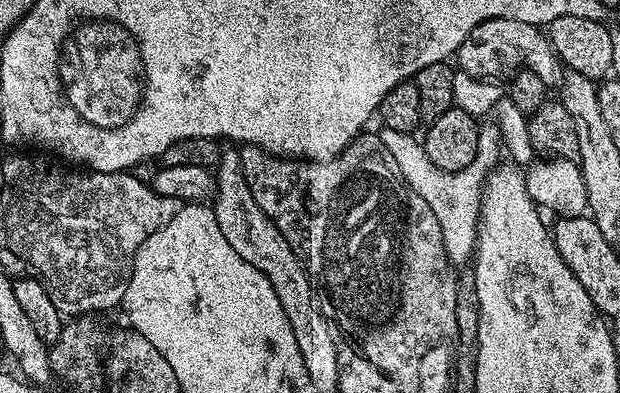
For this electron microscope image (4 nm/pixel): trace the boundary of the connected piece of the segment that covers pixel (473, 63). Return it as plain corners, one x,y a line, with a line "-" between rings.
490,18
482,22
477,28
473,28
471,35
459,45
457,51
458,58
458,69
467,73
470,77
478,79
499,80
503,78
501,77
502,74
508,73
507,75
510,75
523,67
534,70
548,88
558,87
565,77
565,67
556,56
555,49
551,46
550,37
538,26
525,24
517,20
509,20
508,18

